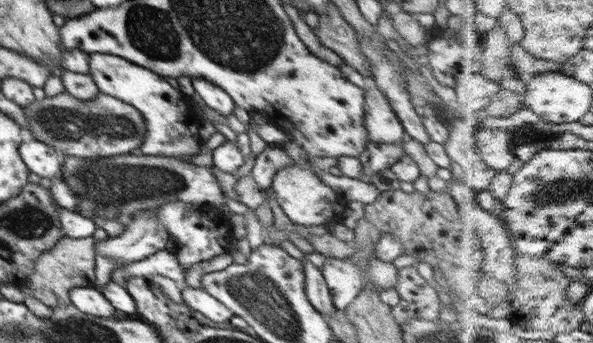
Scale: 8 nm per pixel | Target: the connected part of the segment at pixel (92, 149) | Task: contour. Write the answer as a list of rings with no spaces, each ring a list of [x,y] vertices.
[[[99,92],[95,97],[85,101],[67,93],[62,93],[51,98],[35,100],[22,108],[26,113],[25,119],[29,123],[29,131],[31,131],[35,140],[54,147],[62,158],[65,155],[67,157],[96,158],[128,154],[142,146],[143,138],[147,134],[142,113],[132,105],[106,93]]]

